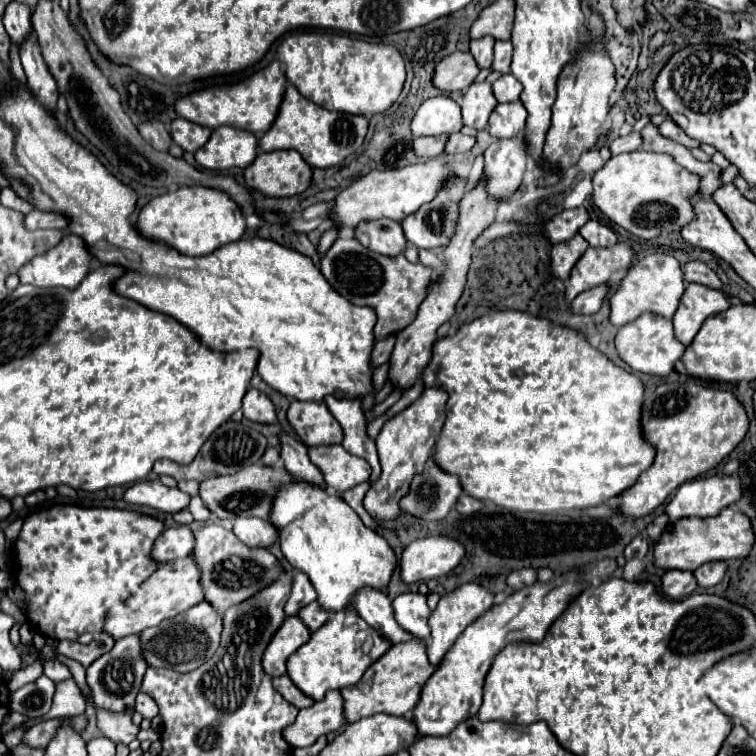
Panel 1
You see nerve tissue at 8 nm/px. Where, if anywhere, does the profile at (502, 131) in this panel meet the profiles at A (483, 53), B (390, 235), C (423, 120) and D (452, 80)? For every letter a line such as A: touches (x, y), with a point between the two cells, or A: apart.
A: apart
B: apart
C: apart
D: apart

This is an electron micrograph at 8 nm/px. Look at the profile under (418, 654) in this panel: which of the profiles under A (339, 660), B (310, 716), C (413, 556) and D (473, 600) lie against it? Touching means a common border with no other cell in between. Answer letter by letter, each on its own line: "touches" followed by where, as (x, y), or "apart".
A: touches (367, 669)
B: touches (342, 707)
C: apart
D: touches (427, 656)

